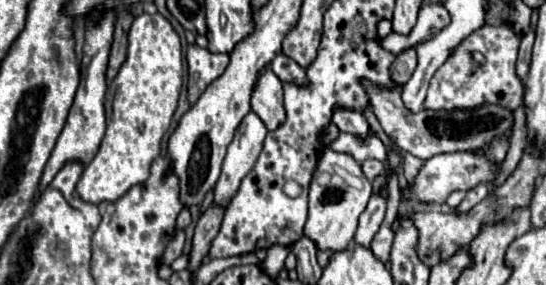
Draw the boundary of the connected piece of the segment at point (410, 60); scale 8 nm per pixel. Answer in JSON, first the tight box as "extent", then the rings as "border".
{"extent":[389,48,417,84],"border":[[[405,48],[401,54],[397,54],[395,62],[389,68],[391,70],[391,80],[395,84],[405,84],[411,78],[415,66],[417,66],[417,52],[415,52],[415,48]]]}

